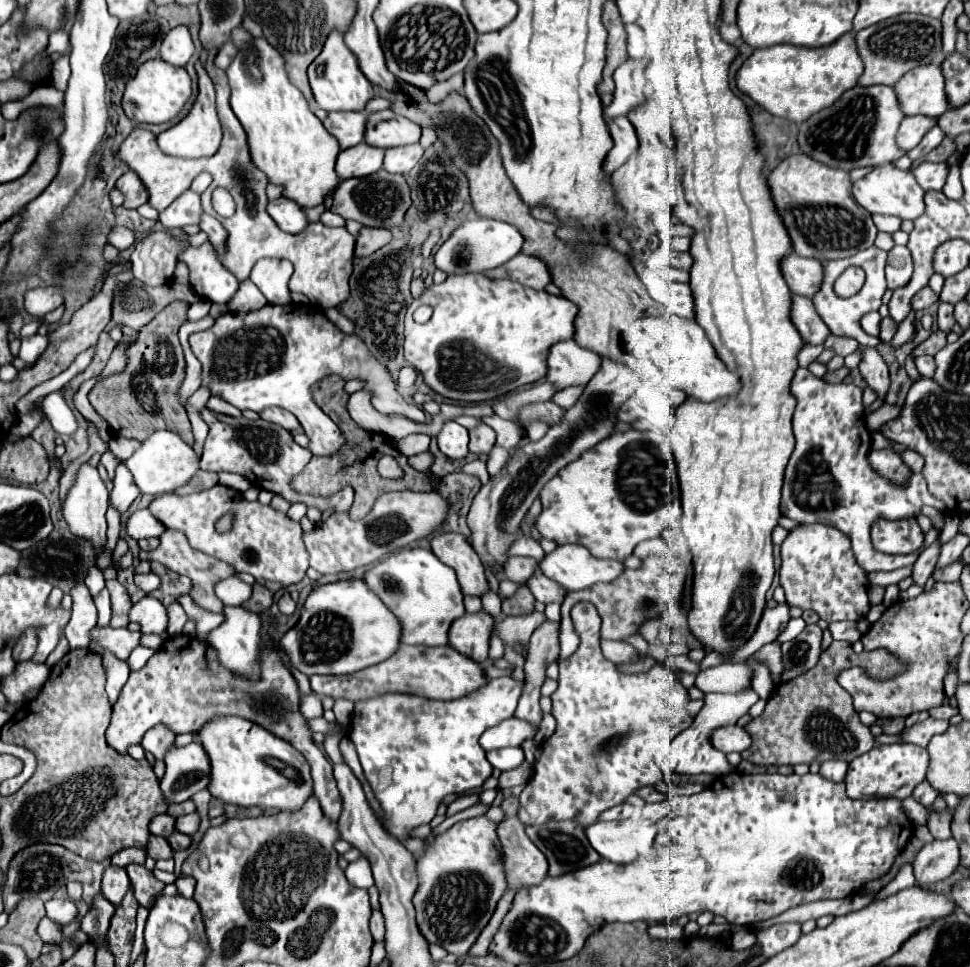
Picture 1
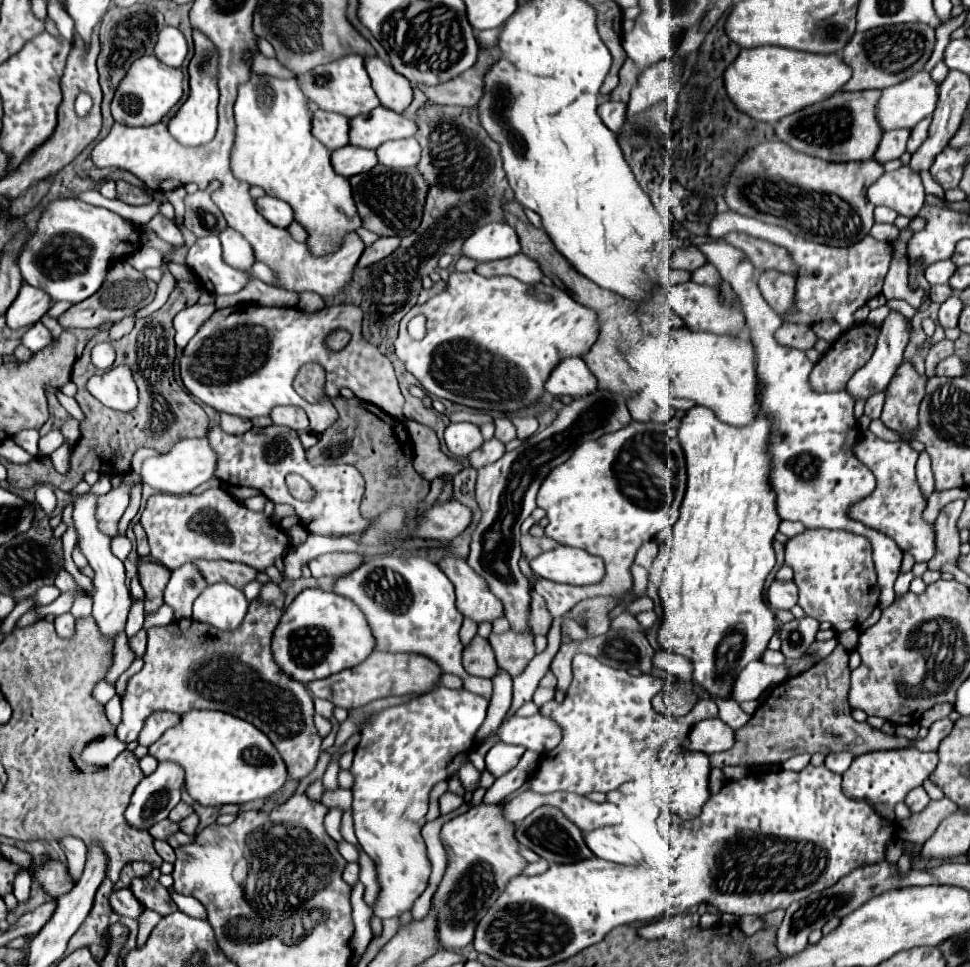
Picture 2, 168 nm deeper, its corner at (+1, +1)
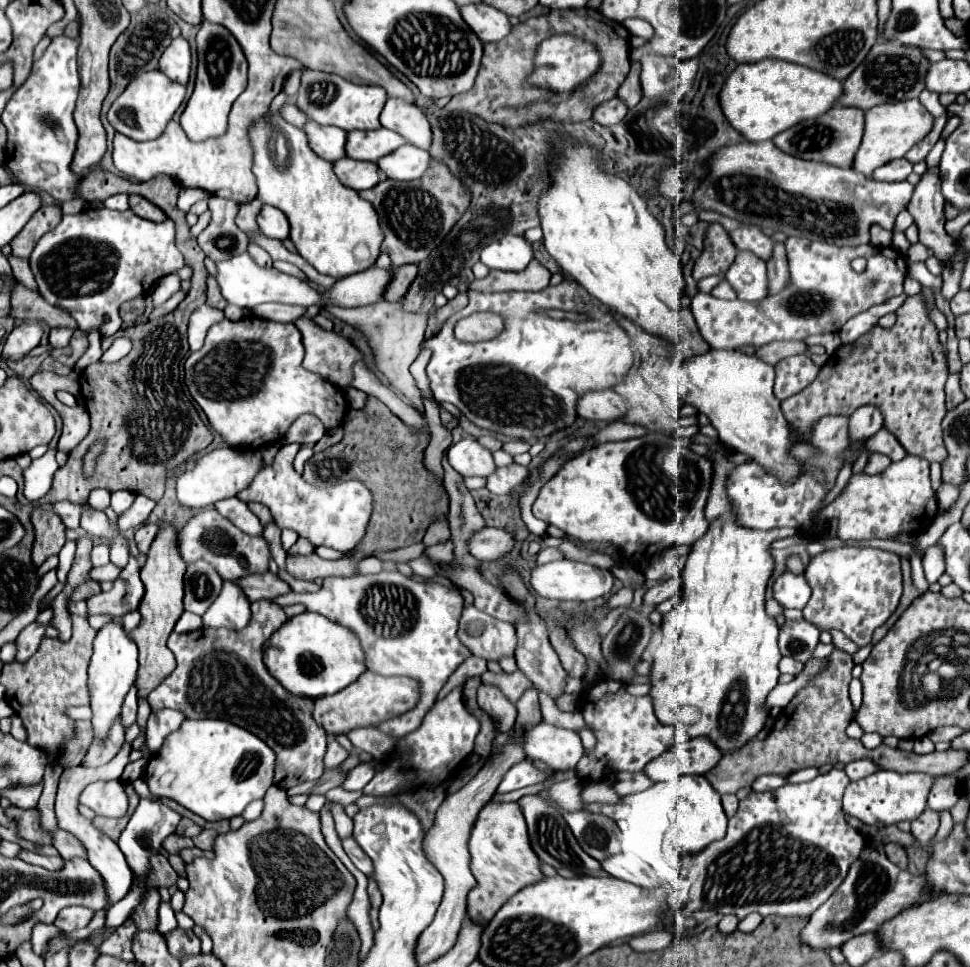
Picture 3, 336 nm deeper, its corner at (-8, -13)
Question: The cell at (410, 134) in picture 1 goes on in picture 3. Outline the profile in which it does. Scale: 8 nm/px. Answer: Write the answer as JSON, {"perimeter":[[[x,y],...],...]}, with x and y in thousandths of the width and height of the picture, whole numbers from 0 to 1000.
{"perimeter":[[[387,133],[387,135],[362,135],[358,140],[358,162],[370,164],[370,166],[389,166],[407,154],[411,150],[418,150],[420,146],[413,140],[407,140],[403,133]]]}

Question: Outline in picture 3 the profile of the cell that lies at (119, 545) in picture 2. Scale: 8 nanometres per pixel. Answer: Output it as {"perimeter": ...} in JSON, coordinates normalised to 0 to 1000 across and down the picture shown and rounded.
{"perimeter":[[[110,582],[110,584],[106,584],[106,586],[94,588],[96,601],[119,601],[119,599],[123,597],[123,593],[125,593],[125,588],[119,586],[116,582]]]}

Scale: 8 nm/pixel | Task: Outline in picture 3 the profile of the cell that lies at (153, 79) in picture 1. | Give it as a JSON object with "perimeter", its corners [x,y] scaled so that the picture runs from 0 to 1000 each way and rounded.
{"perimeter":[[[152,73],[139,80],[131,88],[131,92],[119,102],[119,107],[112,113],[110,123],[119,131],[119,135],[139,146],[156,146],[156,144],[162,144],[170,135],[172,127],[178,123],[180,115],[191,104],[191,96],[193,96],[191,88],[172,82],[166,73]]]}

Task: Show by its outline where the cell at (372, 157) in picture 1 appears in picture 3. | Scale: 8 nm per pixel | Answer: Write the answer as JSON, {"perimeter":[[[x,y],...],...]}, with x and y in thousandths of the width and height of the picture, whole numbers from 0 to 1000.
{"perimeter":[[[354,162],[343,169],[343,177],[356,193],[362,193],[366,198],[382,195],[387,193],[387,189],[393,187],[389,169],[380,169],[380,166],[366,166],[366,164]]]}

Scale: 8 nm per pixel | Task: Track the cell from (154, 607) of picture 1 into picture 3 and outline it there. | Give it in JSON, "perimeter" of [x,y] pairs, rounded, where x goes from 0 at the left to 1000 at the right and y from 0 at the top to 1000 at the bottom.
{"perimeter":[[[191,632],[189,638],[187,638],[187,640],[182,642],[182,646],[180,646],[180,653],[182,653],[182,655],[195,655],[195,653],[201,653],[201,650],[207,650],[207,648],[209,648],[207,638],[201,636],[201,634]]]}

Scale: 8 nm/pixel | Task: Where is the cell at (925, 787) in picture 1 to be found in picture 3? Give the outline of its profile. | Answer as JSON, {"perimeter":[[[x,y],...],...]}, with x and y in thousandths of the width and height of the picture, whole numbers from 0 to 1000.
{"perimeter":[[[954,837],[945,847],[939,849],[939,861],[947,870],[949,876],[958,872],[958,868],[966,861],[968,857],[968,841],[962,837]]]}

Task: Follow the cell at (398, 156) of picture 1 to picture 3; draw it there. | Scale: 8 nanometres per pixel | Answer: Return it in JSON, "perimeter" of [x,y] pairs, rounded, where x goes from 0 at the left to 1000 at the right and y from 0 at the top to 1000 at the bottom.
{"perimeter":[[[428,150],[411,152],[409,156],[389,166],[393,179],[397,179],[401,185],[407,185],[407,187],[432,185],[436,177],[440,177],[442,169],[444,169],[444,160]]]}

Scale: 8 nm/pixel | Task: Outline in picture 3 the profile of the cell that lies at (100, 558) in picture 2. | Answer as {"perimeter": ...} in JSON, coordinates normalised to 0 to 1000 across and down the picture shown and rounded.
{"perimeter":[[[119,638],[114,644],[104,648],[98,659],[96,679],[92,688],[92,717],[96,733],[96,756],[98,762],[108,762],[116,744],[123,739],[127,723],[141,700],[141,669],[135,657],[127,650],[125,638]]]}

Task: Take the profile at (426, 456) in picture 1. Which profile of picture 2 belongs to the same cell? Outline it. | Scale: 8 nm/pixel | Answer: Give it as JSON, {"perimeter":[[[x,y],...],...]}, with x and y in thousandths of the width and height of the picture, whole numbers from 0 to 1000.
{"perimeter":[[[419,433],[416,440],[421,440],[421,448],[427,456],[427,485],[441,497],[449,495],[454,489],[470,491],[478,481],[474,475],[466,475],[460,468],[454,466],[454,458],[449,448],[429,435]]]}

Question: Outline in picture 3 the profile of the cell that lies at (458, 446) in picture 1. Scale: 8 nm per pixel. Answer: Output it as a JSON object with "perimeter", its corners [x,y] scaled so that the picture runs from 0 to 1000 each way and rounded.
{"perimeter":[[[479,452],[473,458],[465,460],[461,473],[463,481],[477,493],[488,493],[488,491],[502,493],[506,491],[506,487],[510,487],[506,466],[494,460],[494,456],[488,452]]]}

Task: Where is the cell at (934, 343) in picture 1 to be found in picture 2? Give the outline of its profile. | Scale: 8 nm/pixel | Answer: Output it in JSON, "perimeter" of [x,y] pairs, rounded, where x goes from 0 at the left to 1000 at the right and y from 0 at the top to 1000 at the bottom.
{"perimeter":[[[977,351],[961,357],[959,365],[955,369],[955,390],[965,390],[965,377],[969,373],[973,373],[975,369],[979,369],[981,365],[984,365],[984,355]]]}

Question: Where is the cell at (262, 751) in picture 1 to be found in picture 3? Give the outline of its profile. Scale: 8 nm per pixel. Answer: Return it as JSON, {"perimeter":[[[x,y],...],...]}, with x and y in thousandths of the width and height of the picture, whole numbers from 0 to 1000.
{"perimeter":[[[224,744],[195,746],[172,762],[166,777],[154,783],[149,808],[160,824],[187,830],[213,849],[238,847],[265,826],[271,826],[284,810],[284,779],[261,758]]]}

